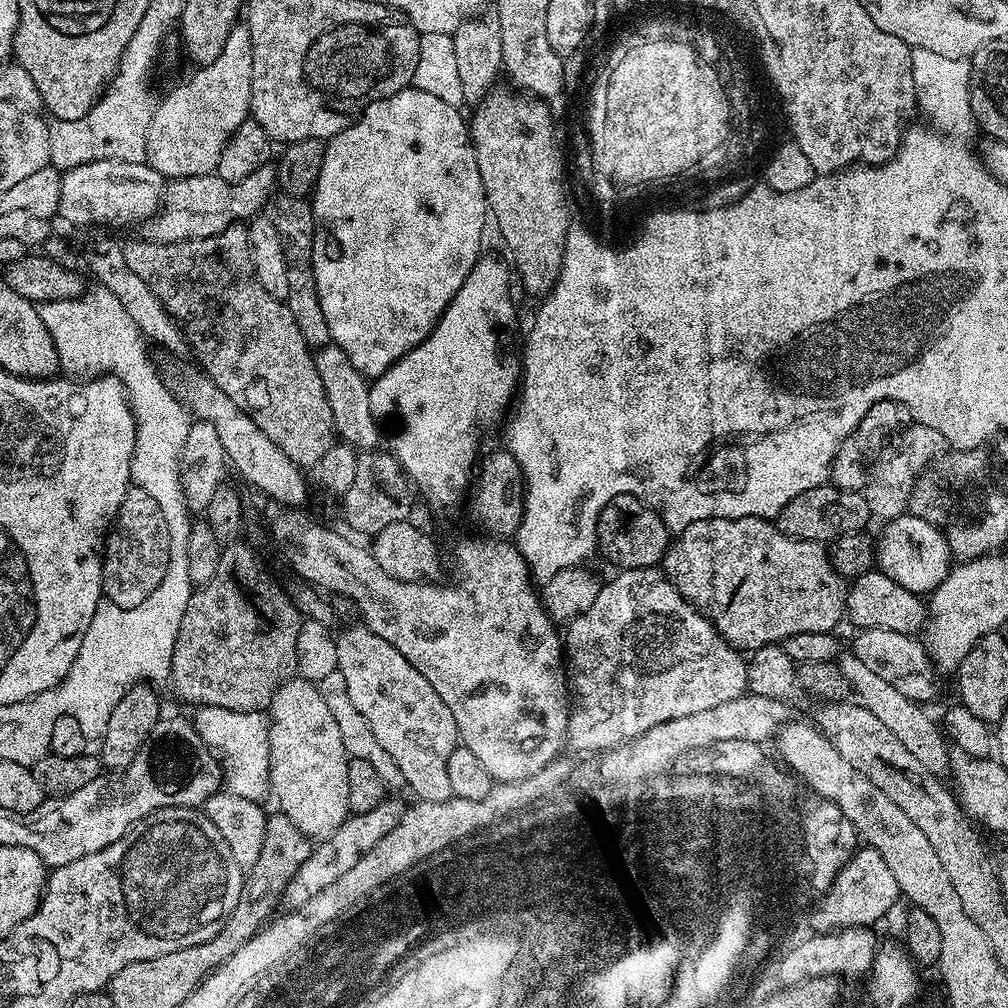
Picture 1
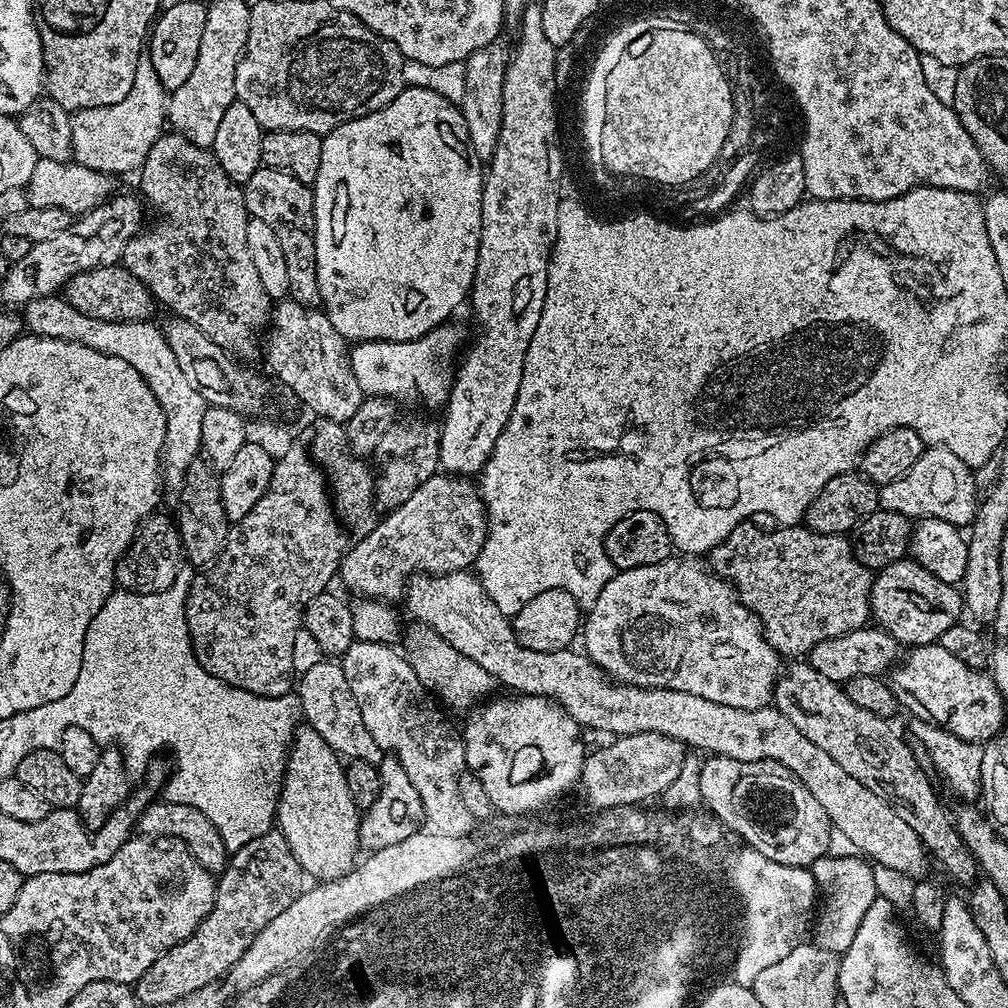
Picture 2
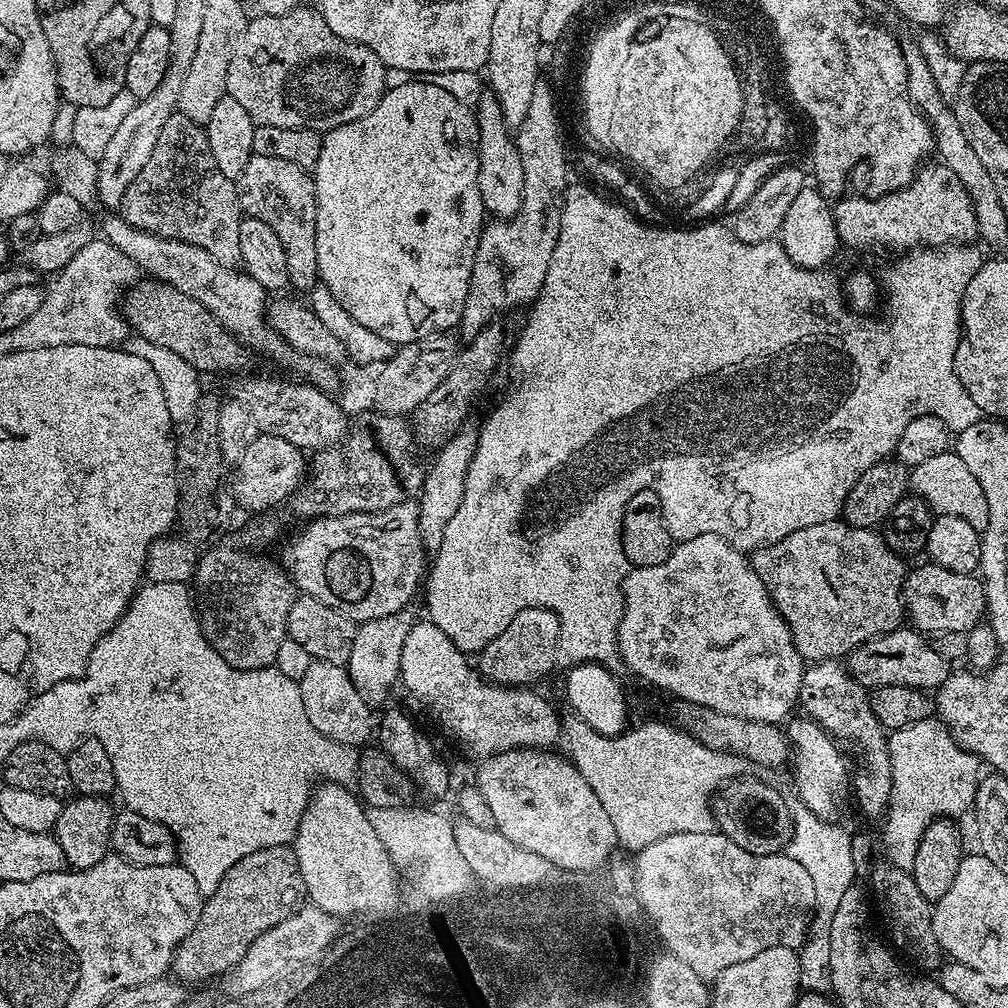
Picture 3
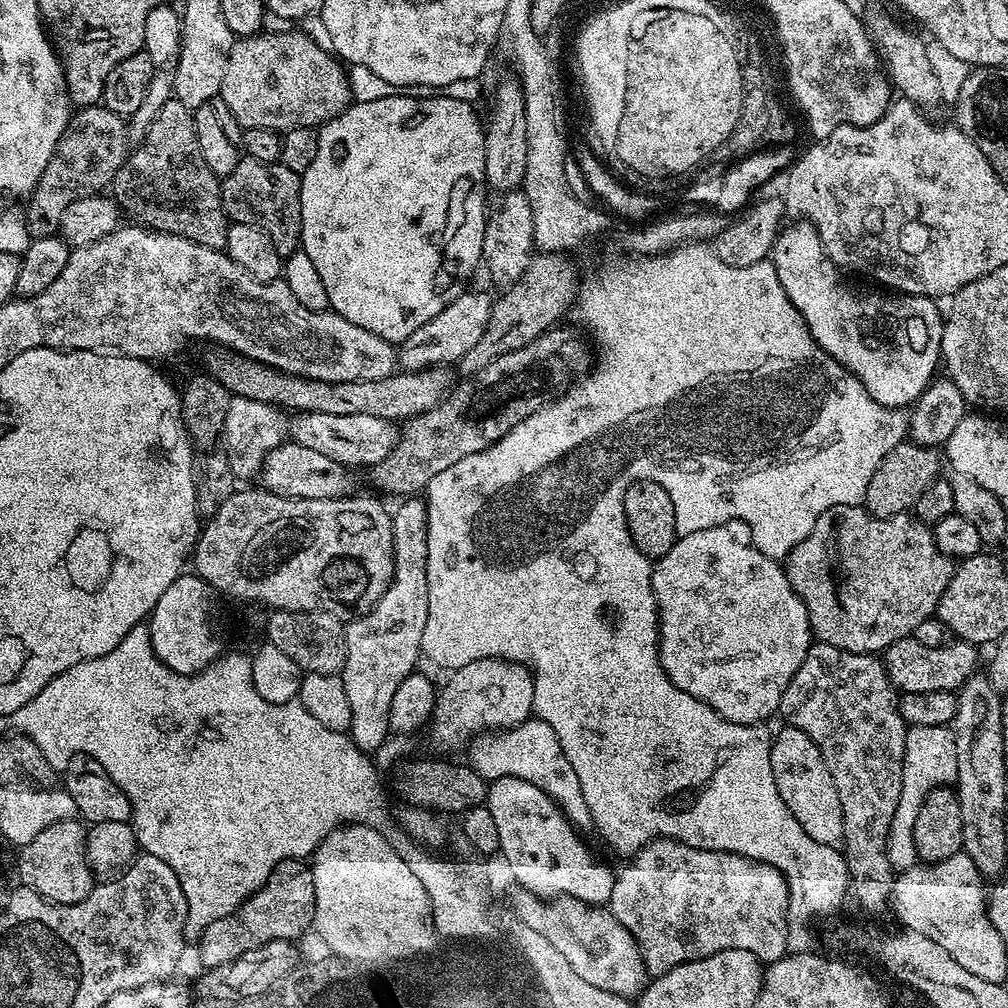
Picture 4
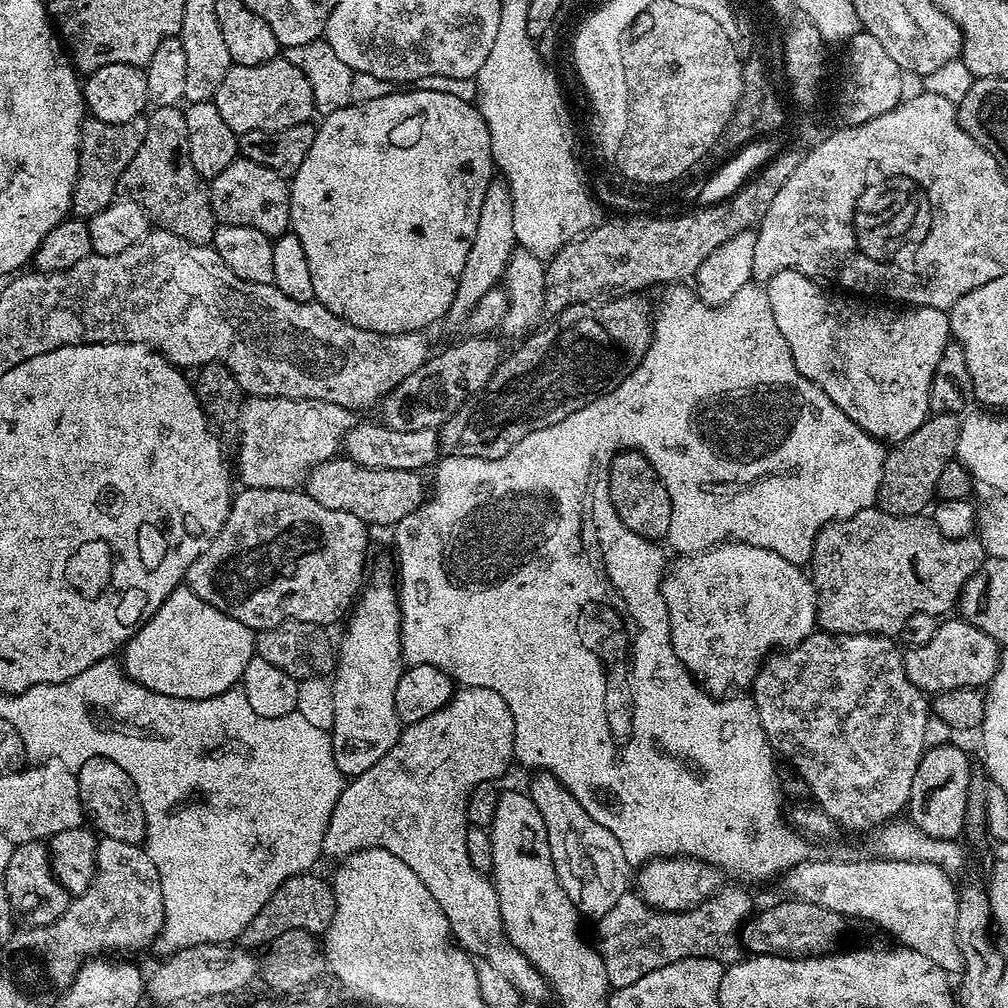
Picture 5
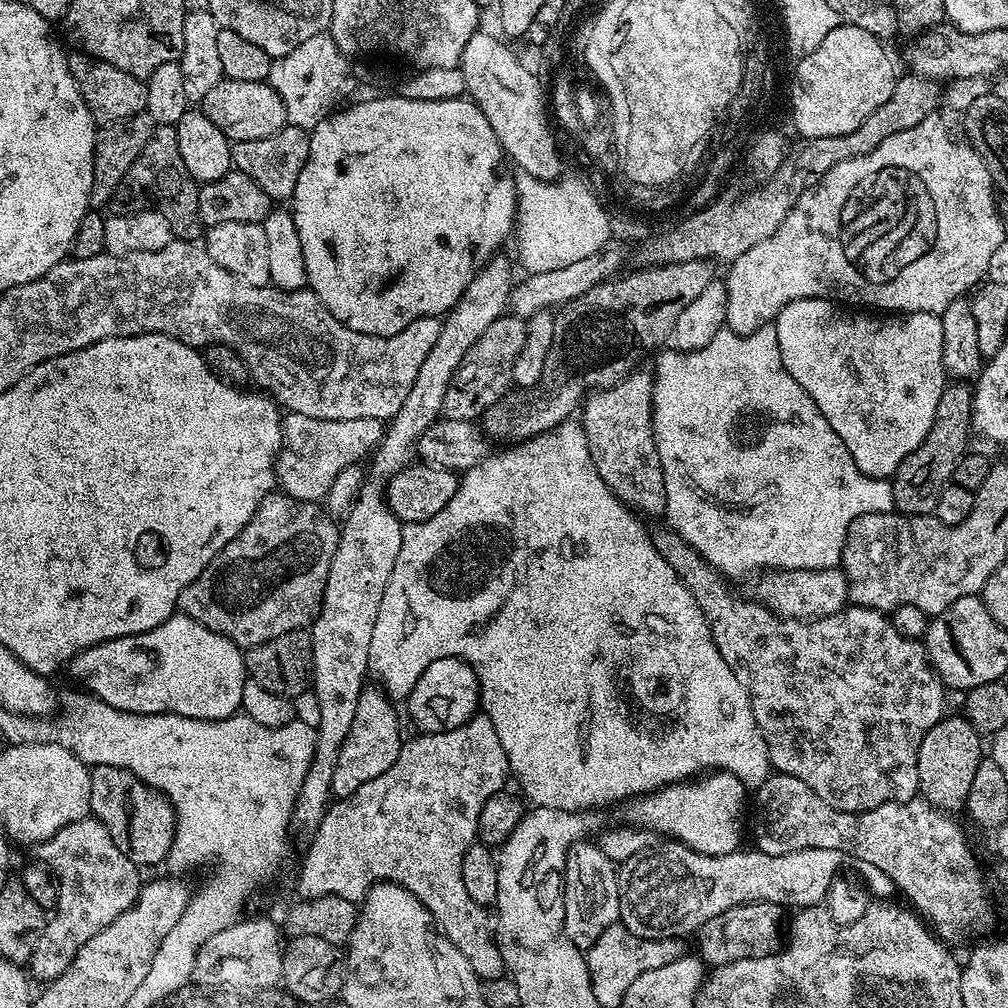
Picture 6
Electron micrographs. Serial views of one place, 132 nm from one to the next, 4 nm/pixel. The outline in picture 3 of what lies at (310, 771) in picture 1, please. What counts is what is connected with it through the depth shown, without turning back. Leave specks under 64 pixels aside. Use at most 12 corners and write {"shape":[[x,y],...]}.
{"shape":[[321,783],[294,851],[337,918],[398,908],[398,868],[365,805]]}

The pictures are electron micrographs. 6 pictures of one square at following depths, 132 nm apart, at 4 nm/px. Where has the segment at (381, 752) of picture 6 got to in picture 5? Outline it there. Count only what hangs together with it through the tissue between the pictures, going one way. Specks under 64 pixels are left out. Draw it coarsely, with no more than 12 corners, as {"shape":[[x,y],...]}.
{"shape":[[377,566],[338,640],[334,760],[345,778],[402,731],[394,568]]}

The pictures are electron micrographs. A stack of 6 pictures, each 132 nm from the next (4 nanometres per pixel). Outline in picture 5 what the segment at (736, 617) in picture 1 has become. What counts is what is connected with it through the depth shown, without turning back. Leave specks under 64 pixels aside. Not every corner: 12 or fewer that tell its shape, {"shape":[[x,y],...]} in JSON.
{"shape":[[873,506],[816,536],[819,627],[895,637],[984,563]]}

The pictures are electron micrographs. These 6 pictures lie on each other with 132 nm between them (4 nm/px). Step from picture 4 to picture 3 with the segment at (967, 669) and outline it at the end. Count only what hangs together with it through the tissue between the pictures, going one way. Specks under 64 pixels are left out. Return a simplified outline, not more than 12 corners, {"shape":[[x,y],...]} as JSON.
{"shape":[[911,626],[858,646],[846,667],[864,689],[935,690],[950,661]]}

